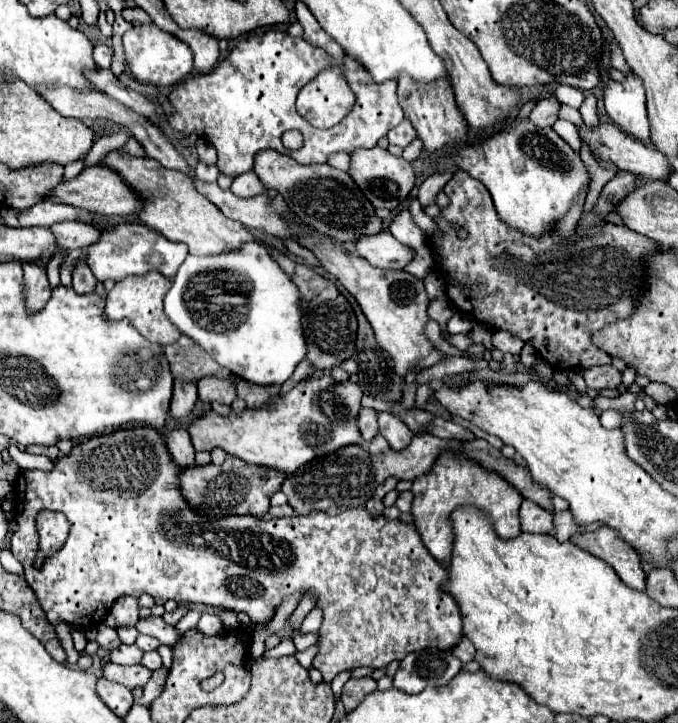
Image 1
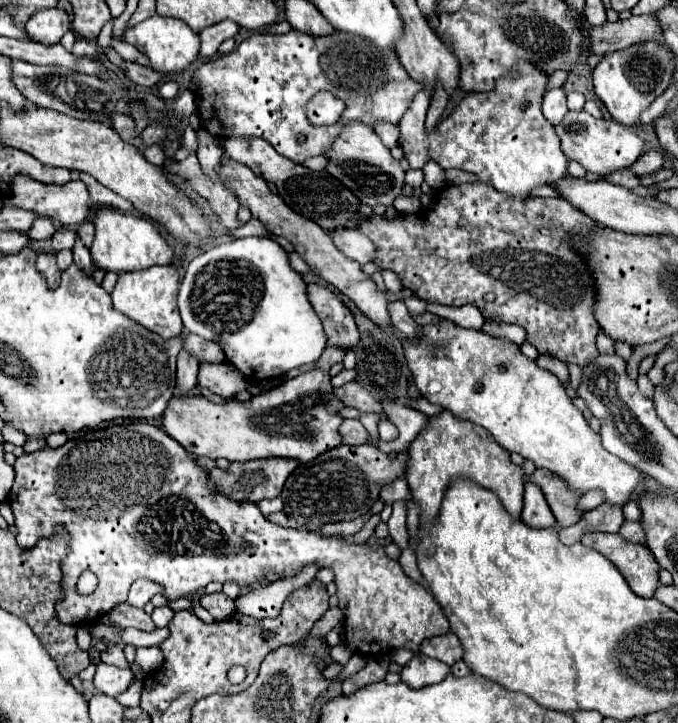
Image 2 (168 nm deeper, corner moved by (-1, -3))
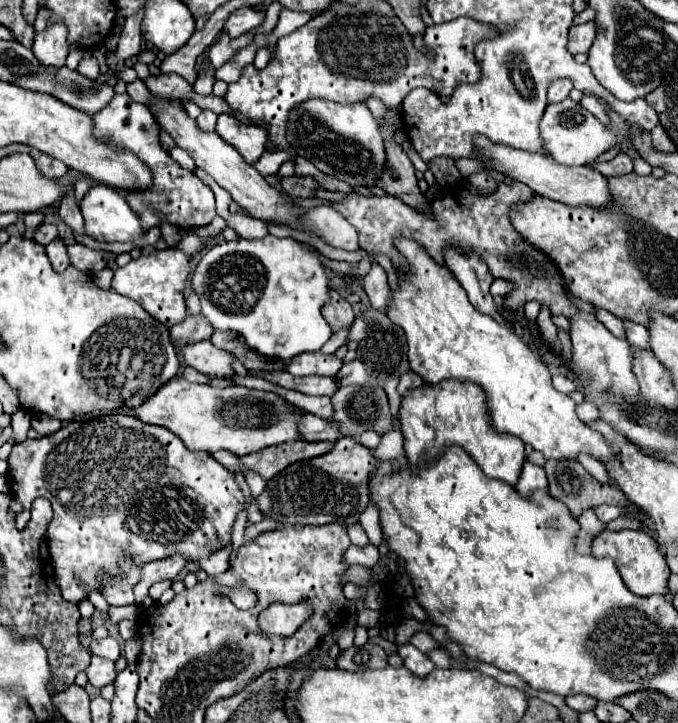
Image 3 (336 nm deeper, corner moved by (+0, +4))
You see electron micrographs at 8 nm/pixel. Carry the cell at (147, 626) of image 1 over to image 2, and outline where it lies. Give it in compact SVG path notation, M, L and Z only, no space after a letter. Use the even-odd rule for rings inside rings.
M122 603L122 605L116 605L110 613L110 619L122 627L134 627L134 629L142 629L142 631L152 631L156 629L150 615L144 613L144 609L140 607L134 607L134 605L128 605L128 603Z

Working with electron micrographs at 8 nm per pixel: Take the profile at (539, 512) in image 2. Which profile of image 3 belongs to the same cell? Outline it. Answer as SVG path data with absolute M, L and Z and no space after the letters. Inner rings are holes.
M525 462L523 464L523 470L521 470L521 478L515 486L515 490L521 494L521 496L531 496L533 492L537 490L547 490L547 476L545 476L545 470L541 466L535 466L531 462Z

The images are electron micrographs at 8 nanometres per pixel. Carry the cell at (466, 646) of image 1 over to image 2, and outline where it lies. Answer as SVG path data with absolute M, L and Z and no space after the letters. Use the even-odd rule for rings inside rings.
M446 633L446 635L438 635L438 637L430 637L430 639L422 641L420 653L428 655L432 659L438 659L446 665L454 665L464 655L462 645L454 633Z

